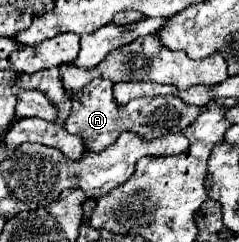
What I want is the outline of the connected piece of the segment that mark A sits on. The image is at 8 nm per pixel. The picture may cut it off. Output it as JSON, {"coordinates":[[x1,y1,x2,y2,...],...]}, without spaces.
{"coordinates":[[96,78,90,84,86,84,84,90,70,94,72,98,72,110,66,122,68,132,80,134,84,148,90,152,100,152,114,144,122,132,136,132,142,140,154,140,168,134,180,134,184,128,188,128,200,112,204,112,204,106,186,104,178,96,152,96,152,98,134,98,128,104,120,106,112,98,112,86,110,80]]}

